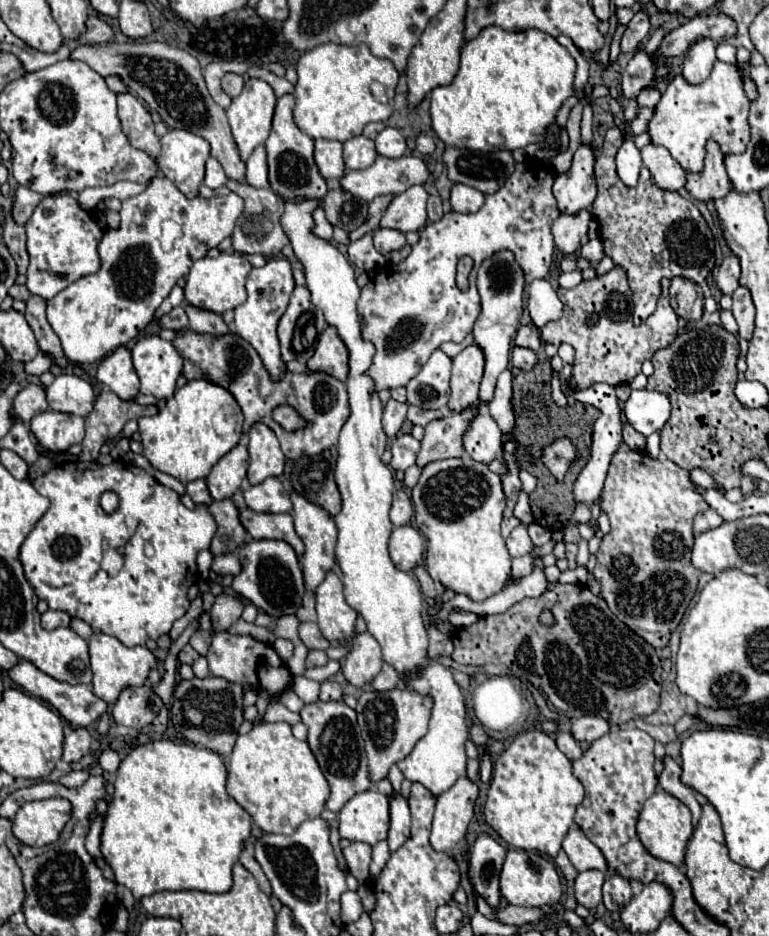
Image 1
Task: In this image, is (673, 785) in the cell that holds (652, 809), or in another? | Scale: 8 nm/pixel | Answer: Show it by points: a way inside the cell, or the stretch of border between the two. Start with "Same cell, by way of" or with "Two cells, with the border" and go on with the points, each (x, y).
Two cells, with the border (658, 787), (663, 788), (665, 792), (675, 796), (677, 800), (680, 800), (685, 806), (689, 807), (689, 810), (692, 812), (692, 823), (695, 826)

